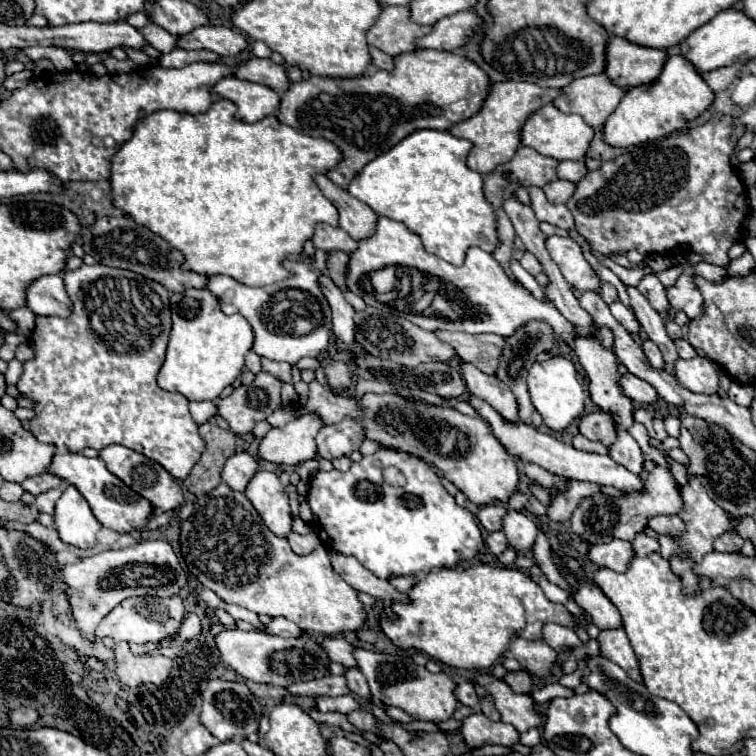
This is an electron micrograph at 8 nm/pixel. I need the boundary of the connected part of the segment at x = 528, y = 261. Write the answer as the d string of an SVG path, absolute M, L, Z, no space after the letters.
M523 252L523 258L521 258L519 262L521 262L521 266L523 266L531 276L537 276L537 274L541 272L541 264L539 264L539 260L537 260L531 252Z

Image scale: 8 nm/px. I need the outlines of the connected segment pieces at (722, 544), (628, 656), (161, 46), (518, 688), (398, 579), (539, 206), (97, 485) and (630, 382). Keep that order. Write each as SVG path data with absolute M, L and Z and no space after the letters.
M729 531L714 542L714 548L718 552L736 553L741 550L744 540L734 531Z
M607 628L607 630L599 630L599 648L601 654L605 658L611 658L611 662L623 666L623 670L627 670L627 674L631 678L635 678L637 682L641 682L641 674L639 674L639 662L637 656L623 632L623 628Z
M149 22L147 26L139 28L139 32L143 34L143 38L147 40L149 46L153 46L159 52L171 52L175 48L175 36L169 34L167 30L163 30L161 26L155 26L153 22Z
M519 670L519 672L507 672L503 680L505 680L505 682L511 686L511 690L517 692L517 694L529 694L529 692L533 690L533 680L531 680L531 676L529 676L527 672L523 672L523 670Z
M391 576L389 580L391 580L391 584L395 586L397 592L407 592L415 584L411 576Z
M529 188L529 194L531 194L533 212L535 212L537 220L549 222L549 224L559 226L563 230L573 230L575 228L571 212L567 210L565 204L551 204L551 202L547 202L545 194L541 192L541 188Z
M55 454L49 468L49 474L57 476L59 480L75 486L83 498L89 502L95 518L105 526L111 528L115 532L135 532L139 528L143 528L147 524L147 518L151 516L151 504L147 500L143 500L139 494L131 492L129 486L125 486L117 476L113 476L107 468L105 462L101 458L87 458L83 454Z
M633 374L621 376L621 388L637 404L655 404L655 402L659 402L657 390L649 382L645 382L645 380L641 380Z

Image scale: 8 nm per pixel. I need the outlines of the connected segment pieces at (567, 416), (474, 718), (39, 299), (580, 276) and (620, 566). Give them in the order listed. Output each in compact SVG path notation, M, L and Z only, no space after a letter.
M555 356L547 362L535 362L529 370L527 386L529 386L529 394L535 410L543 416L543 422L551 430L565 430L573 420L577 420L583 414L585 388L577 380L577 370L571 360L563 356Z
M475 712L475 714L465 716L461 720L459 732L469 748L477 748L483 744L513 746L519 742L519 732L511 724L493 722L483 712Z
M59 274L41 276L25 288L27 308L39 316L65 318L71 312L71 300L63 290L63 278Z
M549 236L545 240L545 246L553 258L553 262L559 266L565 280L575 290L599 290L599 276L595 270L587 264L587 260L581 254L581 248L575 240L569 236Z
M611 540L605 544L591 544L587 548L587 558L601 566L601 568L609 568L615 572L623 572L627 570L627 562L633 558L633 550L631 550L631 542L625 540Z

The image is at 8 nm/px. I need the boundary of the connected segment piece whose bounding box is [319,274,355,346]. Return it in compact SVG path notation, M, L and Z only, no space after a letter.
M327 274L319 276L319 288L331 306L335 336L341 338L347 346L353 346L355 344L355 322L353 322L355 310L349 306L343 292L335 286L335 282Z

